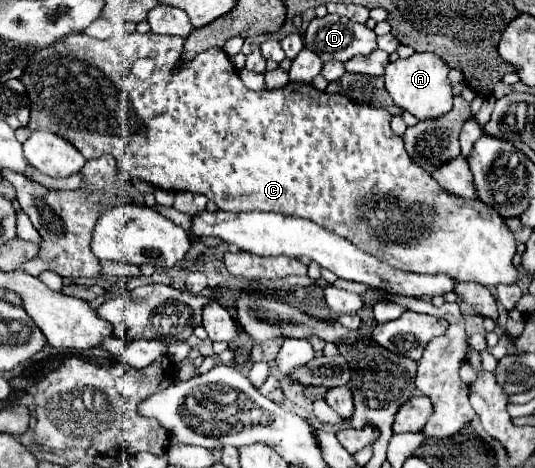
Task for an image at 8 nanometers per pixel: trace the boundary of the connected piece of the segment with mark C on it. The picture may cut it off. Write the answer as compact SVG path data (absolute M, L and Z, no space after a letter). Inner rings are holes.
M132 32L126 36L114 36L108 40L96 40L86 34L70 34L64 38L64 42L56 42L48 50L42 50L30 58L30 64L20 78L26 84L28 98L30 98L30 130L48 130L54 134L60 134L66 138L70 144L74 144L88 160L98 158L100 154L108 152L116 158L120 171L126 172L130 178L144 180L156 188L164 190L190 190L190 192L200 192L206 194L208 200L212 200L220 210L230 210L230 212L252 212L252 210L262 210L262 212L280 212L288 216L300 216L316 222L318 226L348 238L356 248L376 256L380 262L390 264L392 268L404 270L404 272L414 272L414 274L450 274L456 278L456 282L478 282L484 286L498 286L498 284L514 284L518 280L518 272L512 266L512 256L516 252L516 240L500 214L486 206L480 200L466 200L460 198L448 190L444 190L428 172L420 170L410 162L410 156L404 150L402 136L398 136L390 128L390 114L384 108L372 108L364 104L352 104L344 94L328 94L322 90L316 90L312 84L302 84L302 82L288 82L284 88L276 90L260 90L254 92L246 88L232 66L230 58L222 48L210 48L200 52L194 60L190 60L178 74L172 74L172 68L178 64L182 54L182 38L180 36L162 36L162 34L140 34ZM142 58L154 60L154 70L151 63L139 63Z

